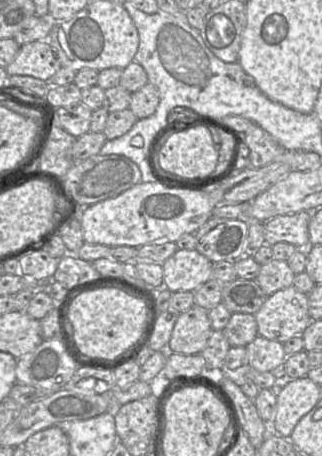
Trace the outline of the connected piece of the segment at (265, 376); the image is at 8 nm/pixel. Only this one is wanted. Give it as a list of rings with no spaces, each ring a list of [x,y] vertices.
[[[243,365],[234,370],[223,366],[223,374],[233,381],[250,399],[255,399],[263,389],[282,388],[284,384],[293,380],[287,377],[276,379],[271,372],[260,372],[251,366]]]

